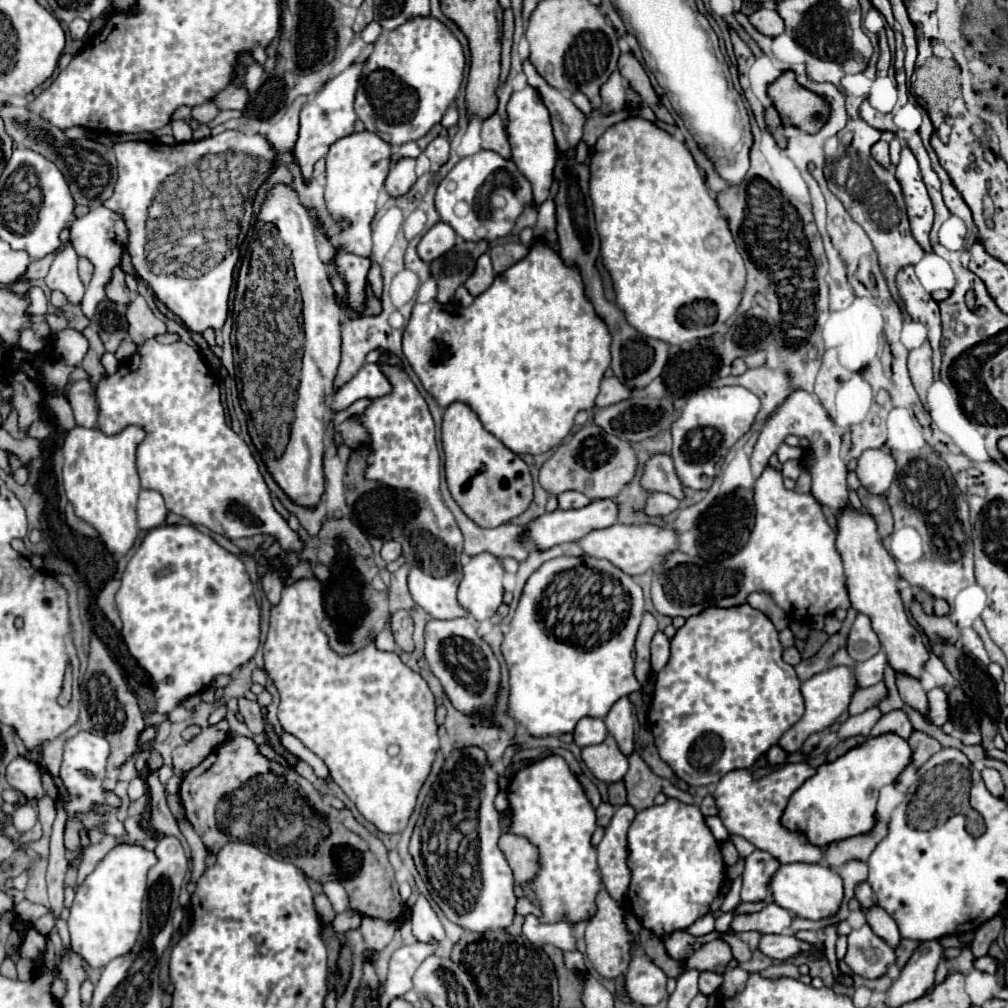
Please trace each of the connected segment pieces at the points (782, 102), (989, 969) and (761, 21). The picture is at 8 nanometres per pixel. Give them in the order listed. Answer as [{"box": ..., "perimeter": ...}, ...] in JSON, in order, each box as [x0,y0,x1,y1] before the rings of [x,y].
[{"box":[769,71,829,133],"perimeter":[[[785,71],[777,81],[769,85],[769,97],[777,107],[783,125],[799,127],[805,133],[817,133],[829,119],[829,103],[801,87],[793,71]]]},{"box":[975,955,997,973],"perimeter":[[[989,955],[981,957],[981,959],[975,959],[975,969],[983,971],[983,973],[995,973],[997,971],[997,961]]]},{"box":[749,9,785,37],"perimeter":[[[759,9],[755,11],[749,21],[763,33],[763,35],[769,35],[769,37],[777,37],[781,33],[785,33],[785,23],[783,19],[779,17],[777,11],[769,11],[769,9]]]}]

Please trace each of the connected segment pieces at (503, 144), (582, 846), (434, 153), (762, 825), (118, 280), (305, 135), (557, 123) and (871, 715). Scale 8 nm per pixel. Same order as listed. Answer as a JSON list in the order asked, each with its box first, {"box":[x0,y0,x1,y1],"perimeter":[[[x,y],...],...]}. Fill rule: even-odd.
[{"box":[481,113,511,159],"perimeter":[[[493,113],[481,121],[481,137],[483,137],[483,149],[497,151],[499,155],[509,159],[511,147],[507,143],[507,135],[503,131],[503,121],[499,113]]]},{"box":[509,755,601,923],"perimeter":[[[559,755],[545,757],[523,767],[509,785],[509,805],[513,809],[513,825],[511,833],[527,837],[531,843],[539,847],[541,853],[541,869],[533,881],[533,891],[541,901],[543,917],[541,921],[555,923],[555,921],[585,921],[591,913],[595,913],[595,895],[601,889],[601,875],[597,873],[597,853],[591,847],[591,835],[595,831],[595,809],[589,803],[581,783],[567,767],[565,759]]]},{"box":[423,137,449,171],"perimeter":[[[447,137],[433,139],[423,153],[431,161],[431,171],[439,171],[439,167],[449,159],[449,141],[447,141]]]},{"box":[713,763,823,865],"perimeter":[[[807,763],[787,765],[759,781],[753,781],[751,773],[745,769],[727,773],[725,777],[721,777],[721,781],[717,783],[717,789],[713,793],[723,825],[729,829],[729,833],[737,833],[737,835],[745,837],[749,843],[753,843],[757,849],[771,853],[781,865],[799,863],[799,861],[817,863],[823,857],[821,849],[809,845],[803,835],[783,829],[779,823],[781,813],[785,811],[787,801],[793,795],[793,791],[799,789],[803,785],[803,781],[809,779],[813,773],[815,773],[815,769]]]},{"box":[107,269,133,307],"perimeter":[[[115,269],[111,285],[107,285],[107,299],[117,305],[125,305],[125,307],[133,301],[133,295],[125,285],[125,273],[121,269]]]},{"box":[293,63,365,181],"perimeter":[[[353,63],[351,67],[347,67],[343,73],[339,73],[337,77],[333,77],[315,97],[311,97],[305,107],[301,109],[299,121],[299,137],[293,145],[293,157],[303,173],[303,179],[309,181],[311,173],[313,173],[313,165],[317,163],[317,159],[325,157],[329,147],[339,139],[345,137],[347,133],[353,133],[353,123],[357,119],[355,109],[353,109],[353,99],[355,99],[355,91],[359,87],[359,77],[363,71],[365,63]]]},{"box":[523,59,587,151],"perimeter":[[[529,59],[523,61],[523,73],[527,77],[527,83],[539,91],[543,105],[547,107],[551,115],[551,125],[555,133],[557,145],[563,145],[563,149],[575,151],[577,143],[581,141],[583,135],[583,125],[587,121],[587,115],[577,109],[561,91],[553,89],[533,67]]]},{"box":[839,707,881,739],"perimeter":[[[871,707],[859,715],[853,715],[849,717],[841,727],[839,727],[839,739],[847,739],[847,737],[853,737],[853,735],[869,735],[873,725],[879,721],[881,717],[881,711],[879,707]]]}]

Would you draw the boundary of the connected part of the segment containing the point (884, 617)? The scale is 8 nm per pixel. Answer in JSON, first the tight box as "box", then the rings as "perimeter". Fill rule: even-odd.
{"box":[837,509,929,679],"perimeter":[[[845,509],[837,513],[837,551],[845,565],[845,577],[847,577],[847,589],[853,609],[859,613],[865,613],[875,633],[879,635],[881,647],[887,653],[889,665],[897,673],[905,673],[913,679],[921,679],[921,671],[929,659],[929,653],[921,641],[919,631],[909,623],[903,601],[897,591],[897,565],[895,559],[889,555],[889,551],[881,545],[877,525],[871,515],[857,513],[853,509]]]}

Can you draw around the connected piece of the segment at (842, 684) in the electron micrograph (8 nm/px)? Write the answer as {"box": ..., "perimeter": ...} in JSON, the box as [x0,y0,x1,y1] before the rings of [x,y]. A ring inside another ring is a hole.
{"box":[779,665,857,753],"perimeter":[[[839,665],[839,667],[831,667],[829,671],[823,671],[823,673],[817,673],[815,677],[807,679],[803,685],[801,685],[801,693],[805,697],[805,713],[803,717],[779,739],[779,747],[787,753],[795,753],[803,747],[805,739],[811,735],[811,733],[817,733],[817,731],[823,731],[827,729],[829,725],[833,725],[843,711],[847,711],[849,707],[849,701],[853,697],[853,693],[857,691],[857,679],[853,675],[853,671],[845,665]]]}

